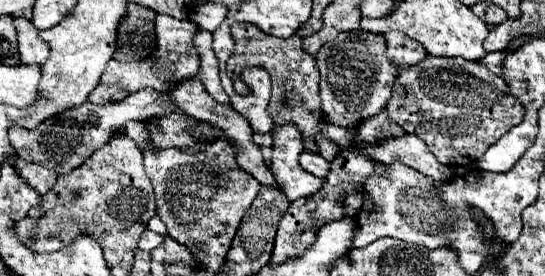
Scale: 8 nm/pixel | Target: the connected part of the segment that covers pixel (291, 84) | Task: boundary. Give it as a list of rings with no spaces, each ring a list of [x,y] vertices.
[[[234,24],[232,26],[232,36],[234,36],[234,52],[227,62],[227,74],[234,82],[234,88],[237,93],[246,95],[250,92],[248,86],[240,79],[240,74],[248,66],[260,66],[266,68],[272,76],[272,98],[268,112],[274,116],[274,126],[280,126],[282,122],[294,122],[298,124],[304,140],[304,150],[318,152],[314,144],[314,134],[322,126],[326,136],[340,144],[342,150],[350,150],[354,146],[356,132],[350,132],[346,128],[338,128],[332,124],[322,122],[320,114],[320,96],[318,96],[318,68],[316,68],[316,58],[308,56],[302,48],[302,38],[300,36],[290,36],[290,38],[276,38],[260,32],[254,24]]]

